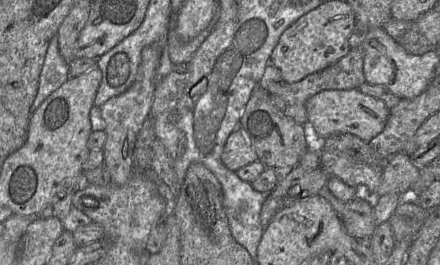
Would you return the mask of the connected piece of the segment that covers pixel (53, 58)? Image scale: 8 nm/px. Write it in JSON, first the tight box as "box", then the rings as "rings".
{"box":[31,34,70,115],"rings":[[[57,34],[52,38],[46,52],[44,64],[41,70],[39,86],[35,100],[31,106],[31,115],[40,105],[70,77],[69,67],[59,51]]]}

